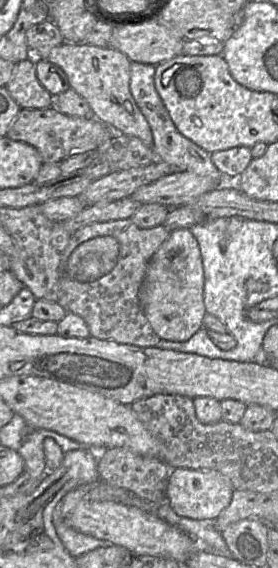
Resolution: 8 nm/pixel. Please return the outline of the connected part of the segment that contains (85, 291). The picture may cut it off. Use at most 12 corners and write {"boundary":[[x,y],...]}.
{"boundary":[[91,223],[61,255],[59,305],[89,337],[156,347],[142,311],[169,234]]}

